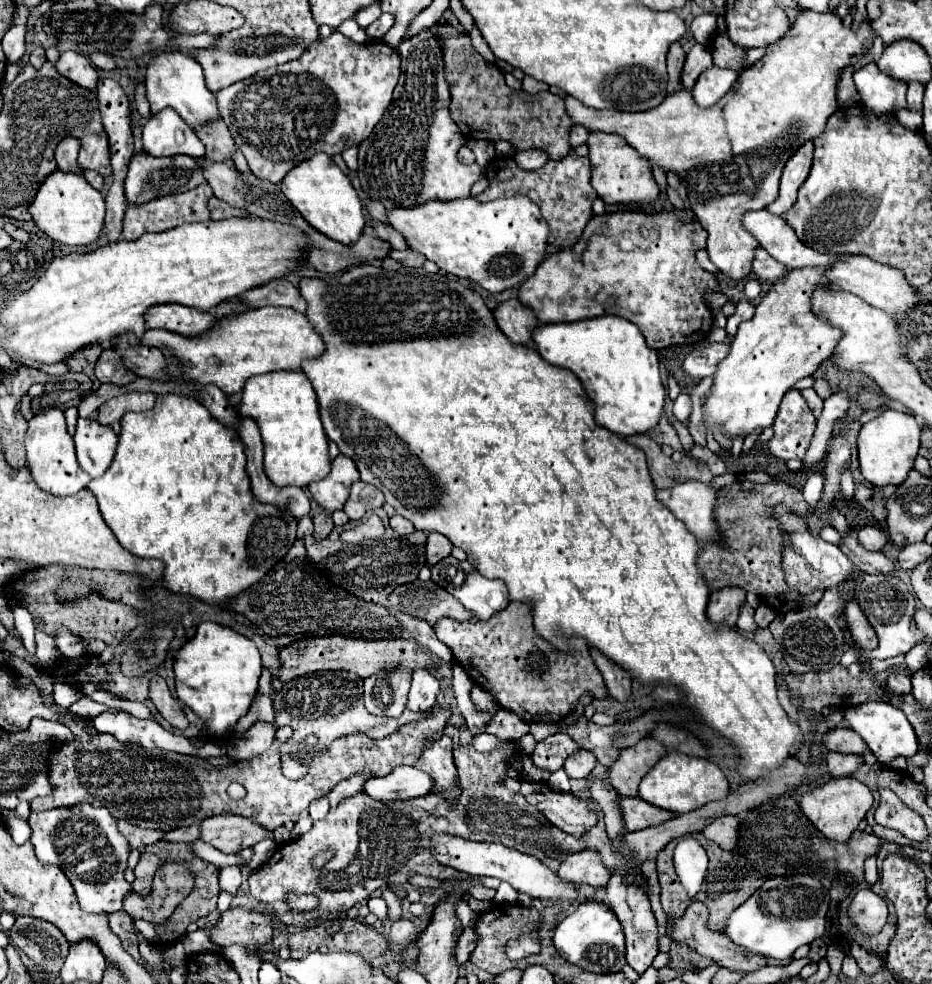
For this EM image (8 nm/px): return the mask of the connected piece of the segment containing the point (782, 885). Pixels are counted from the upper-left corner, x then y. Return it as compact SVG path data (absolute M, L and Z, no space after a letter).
M799 873L791 877L773 877L731 913L725 935L733 943L763 957L789 959L797 947L823 937L829 901L829 885L825 879L821 881L819 875Z

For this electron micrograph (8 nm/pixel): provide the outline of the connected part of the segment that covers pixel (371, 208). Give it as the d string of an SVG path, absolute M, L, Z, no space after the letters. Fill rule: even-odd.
M367 199L365 201L365 209L369 211L369 215L375 219L375 221L381 221L381 223L387 223L385 219L385 207L379 203L379 201L373 201L373 199Z

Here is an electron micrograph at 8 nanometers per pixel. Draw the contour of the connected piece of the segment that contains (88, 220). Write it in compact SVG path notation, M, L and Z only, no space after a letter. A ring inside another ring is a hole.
M53 171L39 187L29 211L37 229L41 229L51 239L65 245L87 245L95 241L103 231L105 199L85 181L83 175Z

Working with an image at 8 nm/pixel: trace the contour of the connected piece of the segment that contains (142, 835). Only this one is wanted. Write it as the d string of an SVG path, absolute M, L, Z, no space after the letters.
M119 821L119 831L129 839L131 849L137 849L141 845L151 845L155 841L163 839L163 831L153 831L153 829L141 829L141 827L133 827L127 821Z

